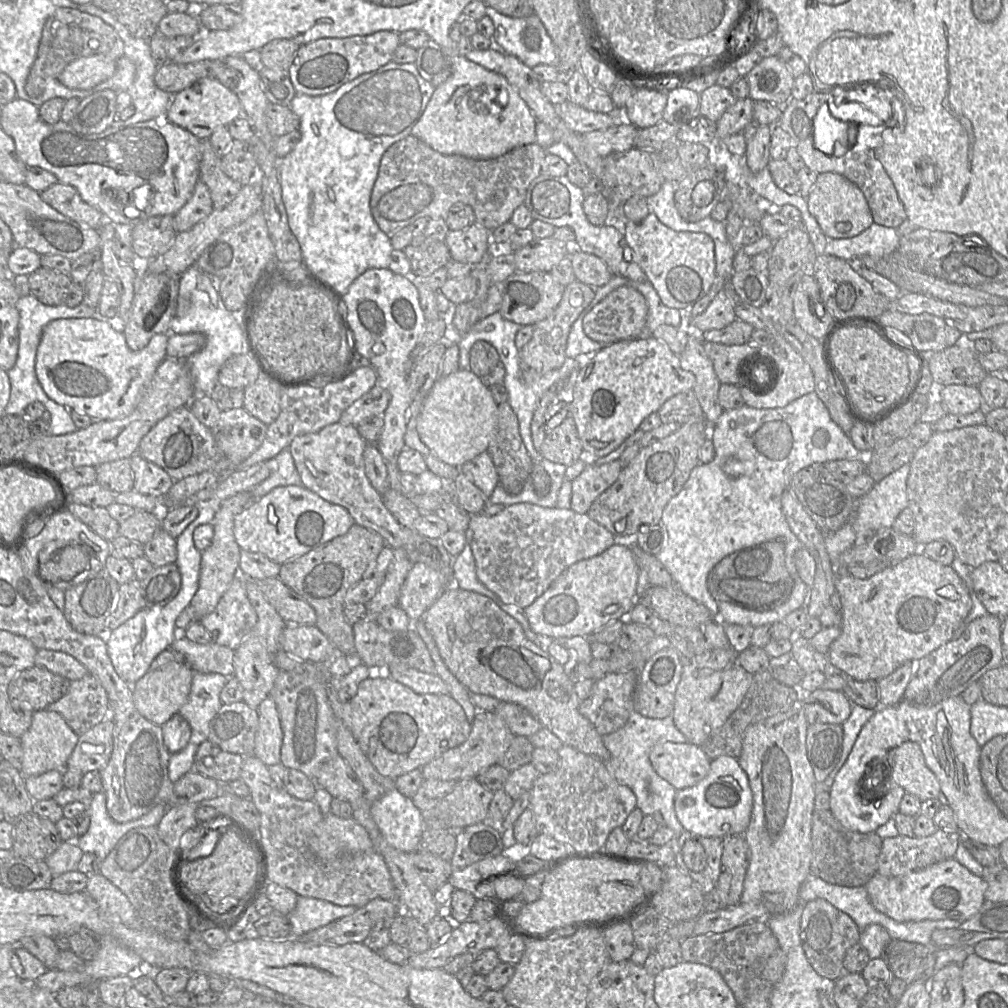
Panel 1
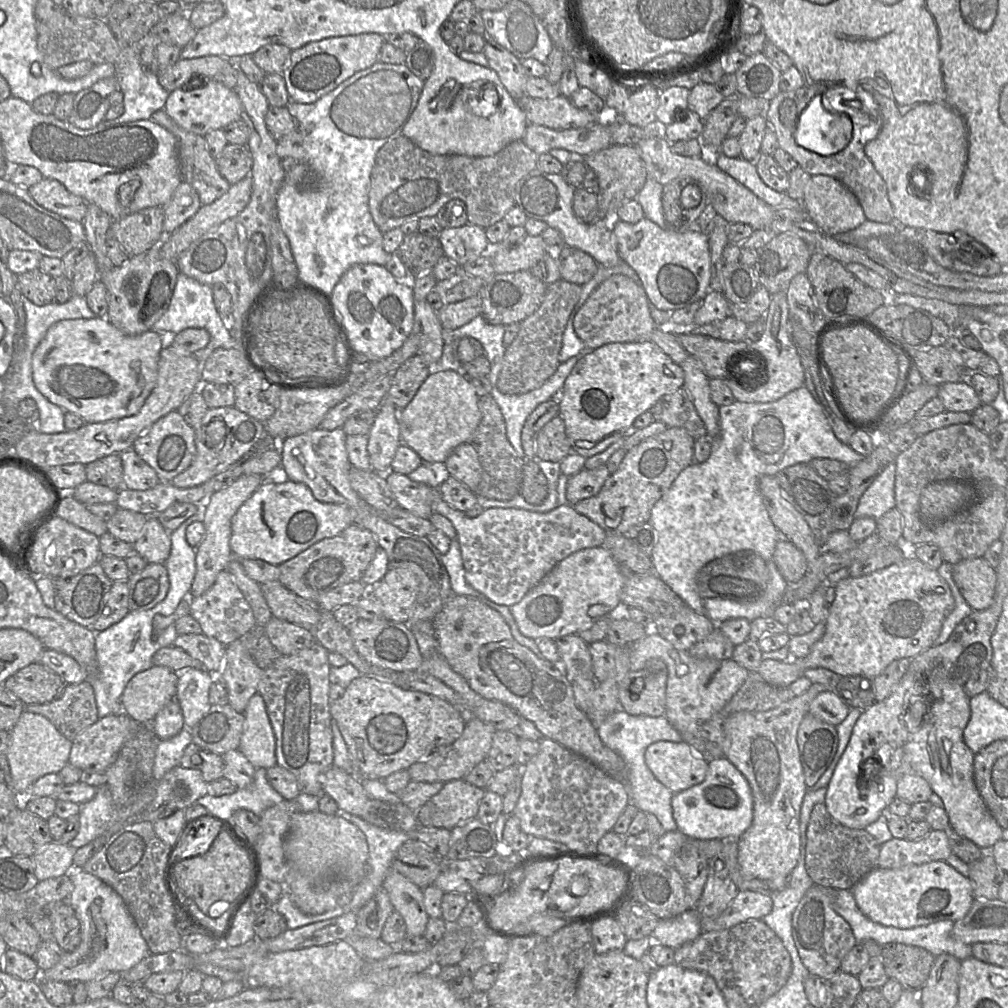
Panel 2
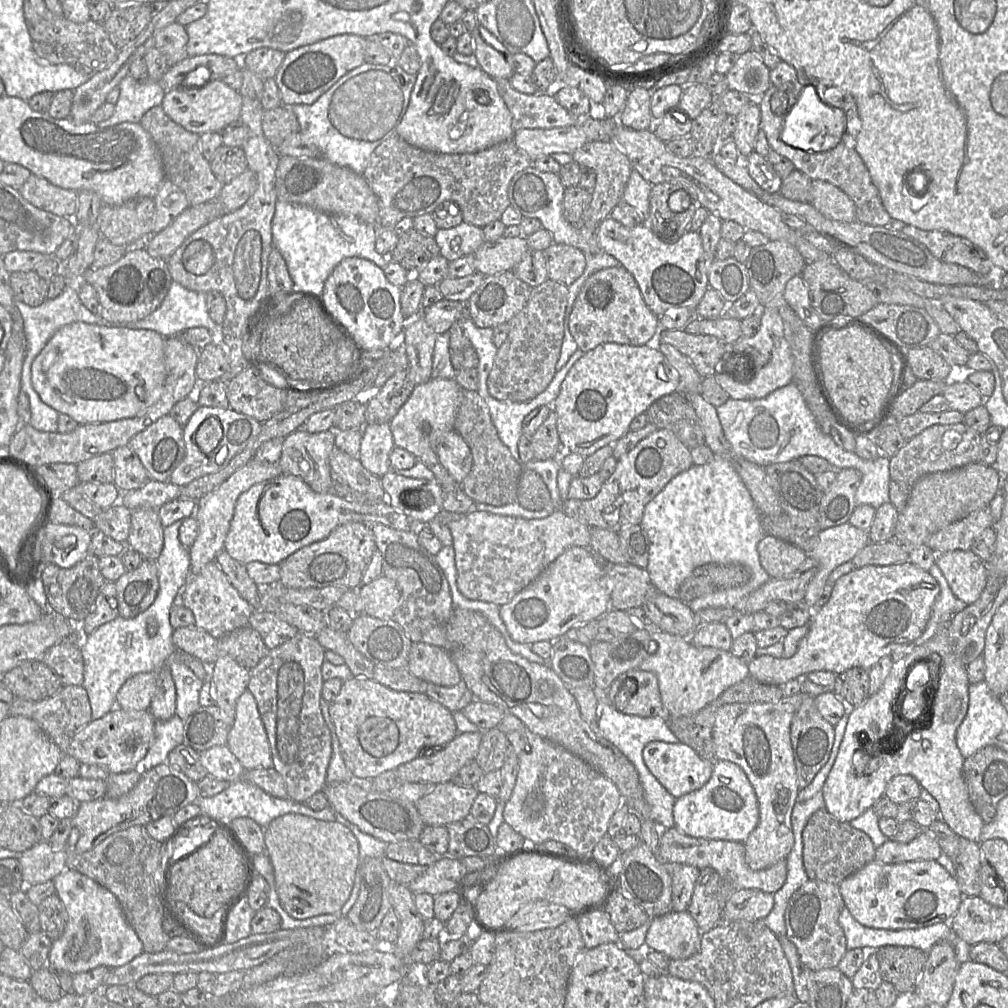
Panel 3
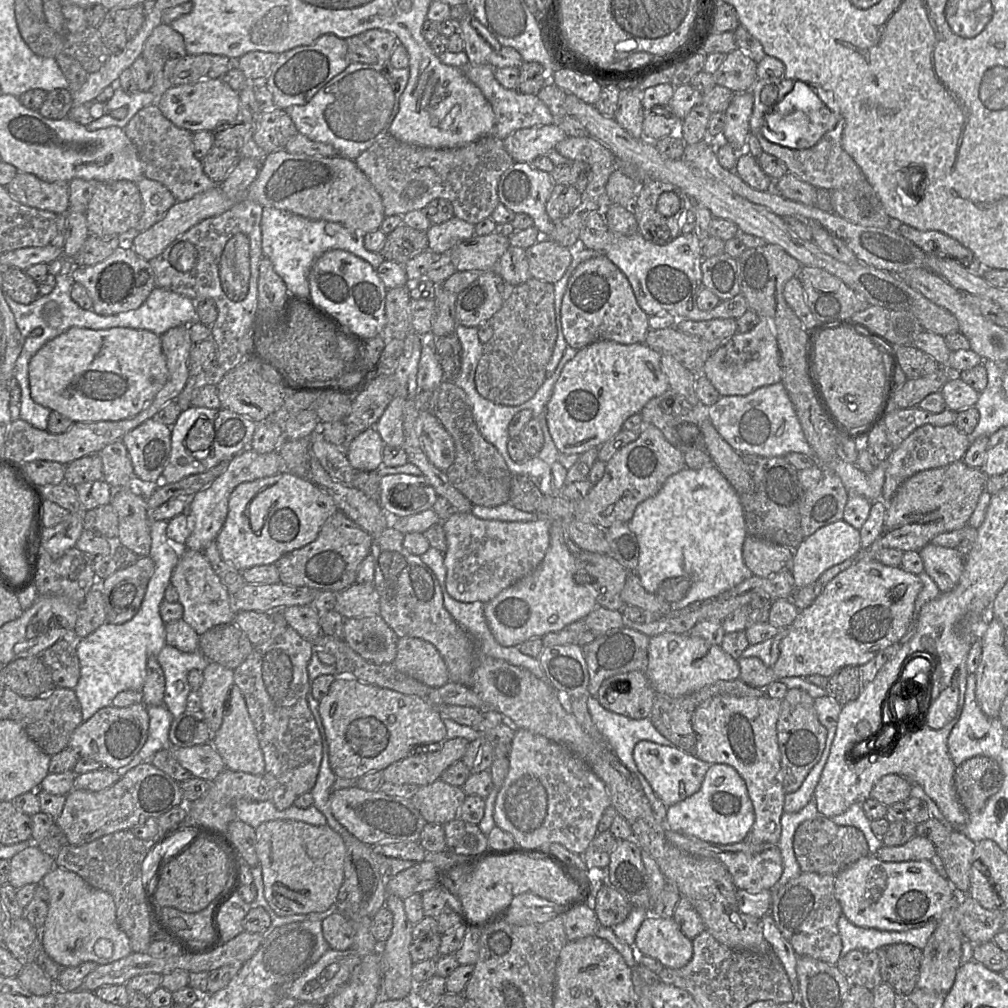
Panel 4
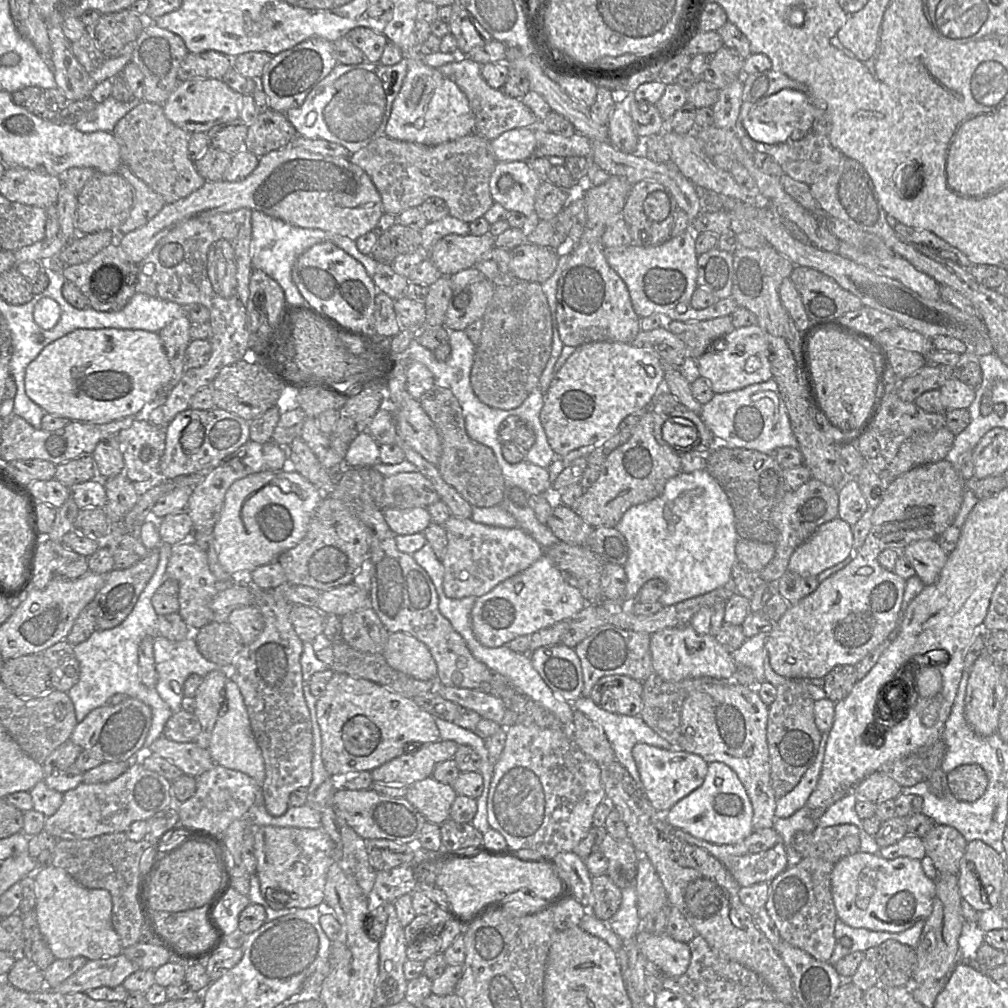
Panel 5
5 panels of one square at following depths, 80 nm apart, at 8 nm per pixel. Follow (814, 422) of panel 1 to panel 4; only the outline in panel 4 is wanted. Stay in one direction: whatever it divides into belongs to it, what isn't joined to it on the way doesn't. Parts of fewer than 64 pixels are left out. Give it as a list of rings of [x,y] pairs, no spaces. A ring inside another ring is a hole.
[[[782,383],[761,387],[746,396],[722,396],[717,403],[704,408],[704,414],[721,437],[741,455],[770,458],[802,453],[814,457]],[[714,465],[698,470],[685,468],[670,476],[655,496],[637,506],[627,524],[637,536],[640,546],[639,560],[634,572],[645,590],[656,593],[660,583],[668,578],[689,579],[689,591],[680,601],[670,603],[672,610],[717,596],[753,575],[742,557],[742,546],[747,537],[742,506],[733,487]]]

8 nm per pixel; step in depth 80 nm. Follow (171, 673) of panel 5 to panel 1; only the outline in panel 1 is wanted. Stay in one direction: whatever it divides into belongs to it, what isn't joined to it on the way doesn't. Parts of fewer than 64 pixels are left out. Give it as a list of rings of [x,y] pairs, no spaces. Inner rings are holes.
[[[193,671],[188,700],[179,710],[193,730],[192,743],[207,740],[209,723],[222,706],[220,692],[228,681],[229,677],[222,674]]]

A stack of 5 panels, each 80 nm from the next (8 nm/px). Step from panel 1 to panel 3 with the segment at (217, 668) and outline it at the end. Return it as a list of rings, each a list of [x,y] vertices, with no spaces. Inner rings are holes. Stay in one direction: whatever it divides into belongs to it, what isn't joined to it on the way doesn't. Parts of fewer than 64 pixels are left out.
[[[196,626],[174,629],[172,643],[177,650],[187,652],[208,667],[211,667],[219,657],[217,638]]]

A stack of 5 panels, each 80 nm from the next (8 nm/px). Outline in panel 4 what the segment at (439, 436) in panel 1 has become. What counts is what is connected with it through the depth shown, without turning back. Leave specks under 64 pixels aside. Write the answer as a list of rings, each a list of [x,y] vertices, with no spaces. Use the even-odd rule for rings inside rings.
[[[395,397],[387,406],[379,420],[370,428],[375,428],[387,446],[402,448],[405,440],[403,430],[405,398]]]

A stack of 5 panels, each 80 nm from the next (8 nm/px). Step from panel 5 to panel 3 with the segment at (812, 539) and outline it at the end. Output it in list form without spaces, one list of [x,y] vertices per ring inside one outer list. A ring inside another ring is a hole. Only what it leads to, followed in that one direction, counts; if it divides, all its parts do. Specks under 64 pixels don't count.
[[[849,522],[820,531],[817,544],[808,554],[818,564],[817,573],[810,581],[804,597],[811,612],[818,608],[818,601],[830,573],[837,566],[852,561],[869,543],[868,532]]]

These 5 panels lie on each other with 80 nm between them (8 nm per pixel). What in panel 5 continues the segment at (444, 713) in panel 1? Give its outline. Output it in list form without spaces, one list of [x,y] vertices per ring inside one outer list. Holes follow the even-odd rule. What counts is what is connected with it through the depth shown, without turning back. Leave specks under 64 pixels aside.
[[[334,672],[324,693],[316,701],[316,717],[321,732],[321,757],[325,769],[337,779],[353,772],[372,771],[405,753],[409,741],[422,744],[440,740],[435,718],[420,708],[412,698],[404,697],[369,680]]]

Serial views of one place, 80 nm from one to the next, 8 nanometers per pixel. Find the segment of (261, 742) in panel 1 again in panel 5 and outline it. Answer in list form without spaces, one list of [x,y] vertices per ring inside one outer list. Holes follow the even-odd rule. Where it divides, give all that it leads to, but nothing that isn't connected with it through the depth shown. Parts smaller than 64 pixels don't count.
[[[229,679],[225,685],[225,692],[226,692],[225,710],[222,711],[213,728],[212,736],[208,746],[209,753],[216,764],[223,766],[225,768],[241,771],[247,774],[248,776],[252,777],[253,779],[255,779],[256,782],[258,782],[262,787],[262,783],[264,782],[265,779],[264,760],[261,749],[258,746],[258,743],[255,739],[254,733],[251,728],[250,719],[243,700],[243,696],[240,692],[238,685],[231,679]]]

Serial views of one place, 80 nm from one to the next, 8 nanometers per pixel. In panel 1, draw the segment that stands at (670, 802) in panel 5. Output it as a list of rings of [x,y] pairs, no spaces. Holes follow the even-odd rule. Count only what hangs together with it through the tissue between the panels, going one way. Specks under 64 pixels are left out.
[[[662,742],[650,751],[654,771],[675,790],[696,785],[705,778],[711,760],[697,745],[689,742]]]

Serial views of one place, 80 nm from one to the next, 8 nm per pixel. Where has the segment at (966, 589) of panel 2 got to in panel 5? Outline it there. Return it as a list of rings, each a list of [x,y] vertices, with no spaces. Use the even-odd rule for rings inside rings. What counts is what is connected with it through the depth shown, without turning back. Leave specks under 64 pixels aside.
[[[936,539],[912,542],[901,551],[901,555],[912,564],[916,576],[925,585],[936,582],[946,564],[948,554]]]

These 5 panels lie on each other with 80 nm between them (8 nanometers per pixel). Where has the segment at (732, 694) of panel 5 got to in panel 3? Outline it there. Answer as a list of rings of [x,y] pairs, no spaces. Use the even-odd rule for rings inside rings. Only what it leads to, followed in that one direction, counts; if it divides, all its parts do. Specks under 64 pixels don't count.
[[[800,692],[776,703],[725,704],[715,715],[712,734],[716,759],[737,764],[747,776],[757,799],[759,821],[743,842],[746,863],[753,870],[762,870],[785,860],[794,846],[791,814],[800,789],[790,725],[795,712],[808,696]]]

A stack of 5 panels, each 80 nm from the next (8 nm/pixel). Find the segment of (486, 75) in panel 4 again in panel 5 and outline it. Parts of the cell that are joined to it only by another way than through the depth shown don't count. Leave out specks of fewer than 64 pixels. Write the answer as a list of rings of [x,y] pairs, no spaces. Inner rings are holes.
[[[466,57],[437,68],[445,77],[456,83],[466,95],[475,117],[475,125],[471,134],[490,141],[511,129],[537,126],[539,118],[521,101],[521,98],[510,97],[502,90],[494,89],[487,84],[481,75],[481,66]]]

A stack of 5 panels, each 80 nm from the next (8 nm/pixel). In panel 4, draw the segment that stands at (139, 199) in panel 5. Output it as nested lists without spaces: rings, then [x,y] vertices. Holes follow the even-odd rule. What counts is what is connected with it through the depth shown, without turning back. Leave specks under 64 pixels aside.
[[[142,177],[135,184],[141,194],[143,212],[133,232],[122,237],[122,244],[161,221],[177,202],[173,194],[157,181]]]

